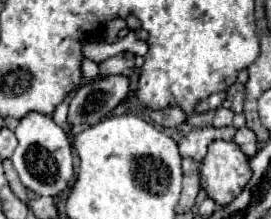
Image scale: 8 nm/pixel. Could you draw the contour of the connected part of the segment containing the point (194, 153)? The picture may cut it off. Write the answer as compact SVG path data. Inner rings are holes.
M214 126L192 130L178 142L180 156L200 162L206 156L206 148L208 148L210 142L214 142L214 140L232 140L234 132L236 132L236 128L214 128Z

